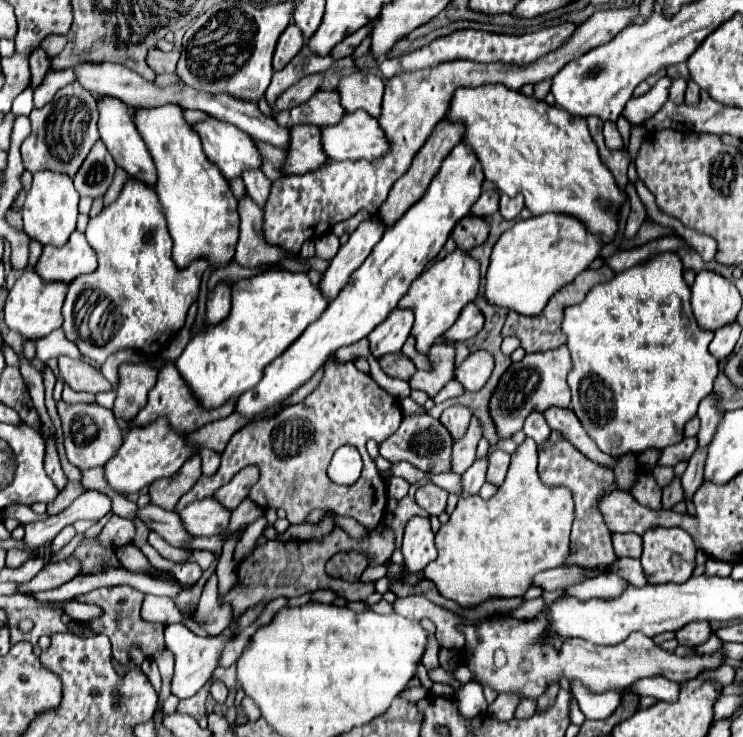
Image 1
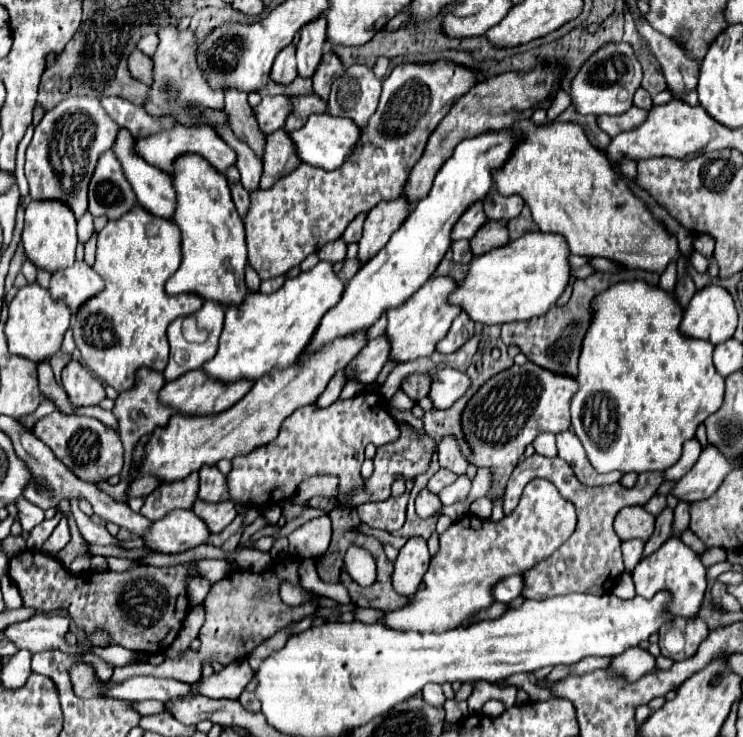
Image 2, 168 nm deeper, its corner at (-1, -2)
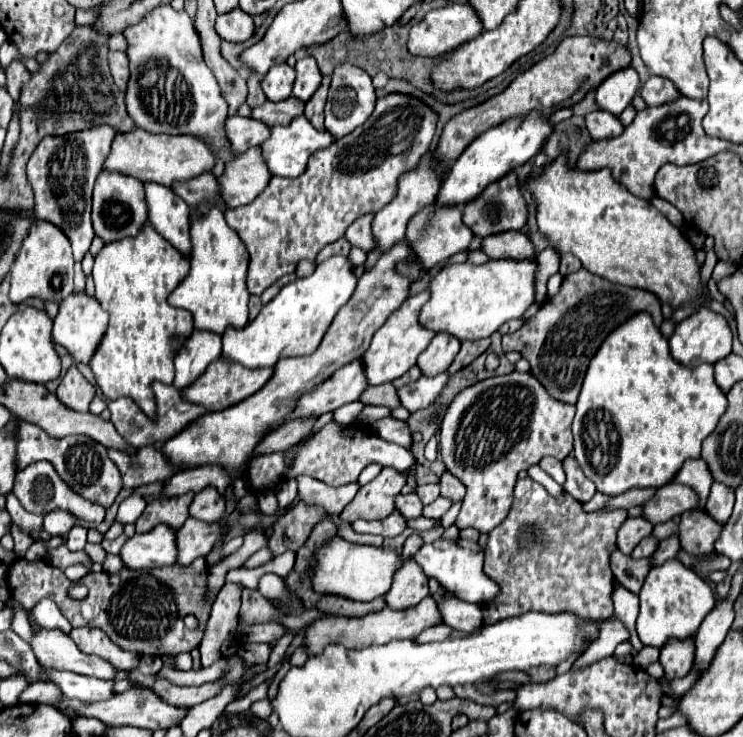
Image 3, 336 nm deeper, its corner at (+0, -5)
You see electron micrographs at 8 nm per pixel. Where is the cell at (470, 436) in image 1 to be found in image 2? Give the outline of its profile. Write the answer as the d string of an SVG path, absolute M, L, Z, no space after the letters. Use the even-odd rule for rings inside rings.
M438 470L432 478L430 478L430 482L428 482L428 490L430 492L440 492L444 486L448 486L448 484L452 484L456 480L456 474L448 474L448 470Z

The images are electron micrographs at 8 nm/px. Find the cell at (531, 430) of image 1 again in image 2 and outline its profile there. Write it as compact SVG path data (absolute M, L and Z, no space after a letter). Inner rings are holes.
M540 434L536 440L534 440L534 448L540 456L548 456L548 458L554 458L558 454L556 450L556 440L554 440L554 434Z

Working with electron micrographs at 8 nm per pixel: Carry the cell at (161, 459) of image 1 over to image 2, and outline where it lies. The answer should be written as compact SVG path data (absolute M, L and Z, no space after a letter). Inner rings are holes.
M366 330L358 334L348 334L342 338L336 338L334 342L328 342L314 350L312 354L300 358L290 368L276 368L270 370L264 378L260 378L252 390L232 408L210 414L210 416L186 416L176 414L170 418L168 428L158 428L148 444L146 444L146 458L142 462L142 468L138 468L140 474L156 474L158 478L164 478L164 482L182 480L192 472L198 472L204 464L214 466L218 460L226 458L232 460L236 456L246 456L256 446L264 446L272 442L284 422L294 410L312 404L328 386L332 376L346 368L348 362L364 348L366 344Z

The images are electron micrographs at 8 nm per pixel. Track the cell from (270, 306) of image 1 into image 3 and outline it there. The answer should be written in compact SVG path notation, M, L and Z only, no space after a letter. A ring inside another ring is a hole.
M337 255L319 263L311 277L295 279L293 283L285 285L279 295L263 305L261 313L243 329L227 329L227 333L223 333L223 357L227 361L241 363L243 367L259 369L273 367L281 357L311 355L319 347L337 311L355 291L357 277L351 269L351 261Z

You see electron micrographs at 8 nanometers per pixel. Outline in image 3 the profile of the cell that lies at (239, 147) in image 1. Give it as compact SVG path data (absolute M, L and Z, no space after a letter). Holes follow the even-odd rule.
M133 129L129 133L117 133L111 153L105 161L109 171L119 171L123 175L135 177L139 181L155 181L161 185L173 185L175 181L187 181L203 173L213 171L215 155L205 145L203 139L191 135L155 135L145 129Z

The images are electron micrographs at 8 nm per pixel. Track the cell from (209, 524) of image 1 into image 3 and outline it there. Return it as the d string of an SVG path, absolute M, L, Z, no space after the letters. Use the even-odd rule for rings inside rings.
M157 525L149 533L135 533L119 551L125 567L151 569L173 565L177 557L175 531L167 525Z

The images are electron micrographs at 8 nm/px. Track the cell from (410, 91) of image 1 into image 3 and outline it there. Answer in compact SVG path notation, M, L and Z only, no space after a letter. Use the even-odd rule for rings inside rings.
M389 93L377 99L373 115L347 137L337 139L331 147L317 151L307 171L295 179L287 177L273 177L263 193L253 203L235 207L225 211L225 219L229 219L229 227L235 229L249 251L249 275L247 287L249 293L261 295L269 285L273 285L279 277L293 273L297 263L303 259L315 261L317 253L341 239L347 227L365 213L377 213L397 195L397 181L403 173L415 169L421 159L427 155L435 129L437 129L439 115L425 105L421 99L407 95L407 93Z

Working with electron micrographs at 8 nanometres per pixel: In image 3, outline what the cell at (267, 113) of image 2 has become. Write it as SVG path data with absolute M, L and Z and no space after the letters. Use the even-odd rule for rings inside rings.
M229 117L225 121L225 133L231 141L235 153L245 153L253 145L261 145L269 137L271 127L263 121L255 121L253 117Z

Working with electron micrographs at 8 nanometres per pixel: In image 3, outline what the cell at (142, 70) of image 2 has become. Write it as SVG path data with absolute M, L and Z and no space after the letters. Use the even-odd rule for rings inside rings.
M111 51L109 53L111 63L111 75L121 91L127 89L127 77L129 77L129 57L123 51Z

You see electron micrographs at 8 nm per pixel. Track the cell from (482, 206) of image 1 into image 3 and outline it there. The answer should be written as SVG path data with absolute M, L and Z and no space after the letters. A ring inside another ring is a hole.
M425 207L409 221L409 227L407 227L407 239L411 241L417 257L423 261L423 265L427 269L449 259L451 255L455 255L459 251L467 251L473 237L475 235L471 233L471 229L467 229L467 225L463 225L463 207L449 207L449 209L443 207L443 209L435 209L435 211L431 207Z

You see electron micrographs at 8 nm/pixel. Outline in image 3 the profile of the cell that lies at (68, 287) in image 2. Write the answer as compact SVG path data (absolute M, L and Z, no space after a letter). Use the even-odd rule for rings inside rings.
M85 291L71 293L63 297L63 303L59 303L59 311L53 321L53 339L55 343L67 347L75 361L89 363L91 355L95 353L95 347L99 345L105 333L107 319L109 319L109 313L103 309L103 305L99 305L99 301L93 299L93 295L87 295Z

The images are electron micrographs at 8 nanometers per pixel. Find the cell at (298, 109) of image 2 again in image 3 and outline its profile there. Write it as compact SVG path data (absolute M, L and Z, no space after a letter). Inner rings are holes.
M289 97L279 103L267 101L265 105L255 107L251 117L263 119L267 125L289 125L289 121L303 115L303 109L305 109L305 103L295 101L295 97Z

